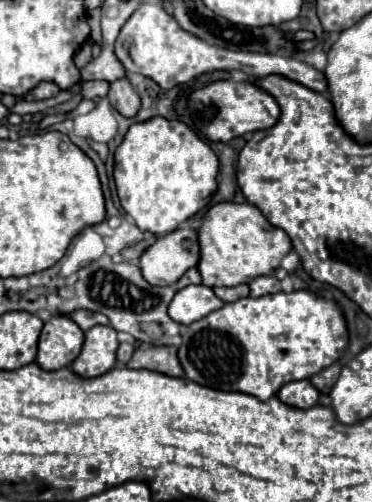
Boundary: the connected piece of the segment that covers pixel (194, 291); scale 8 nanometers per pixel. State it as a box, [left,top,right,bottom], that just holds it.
[169,285,223,325]

